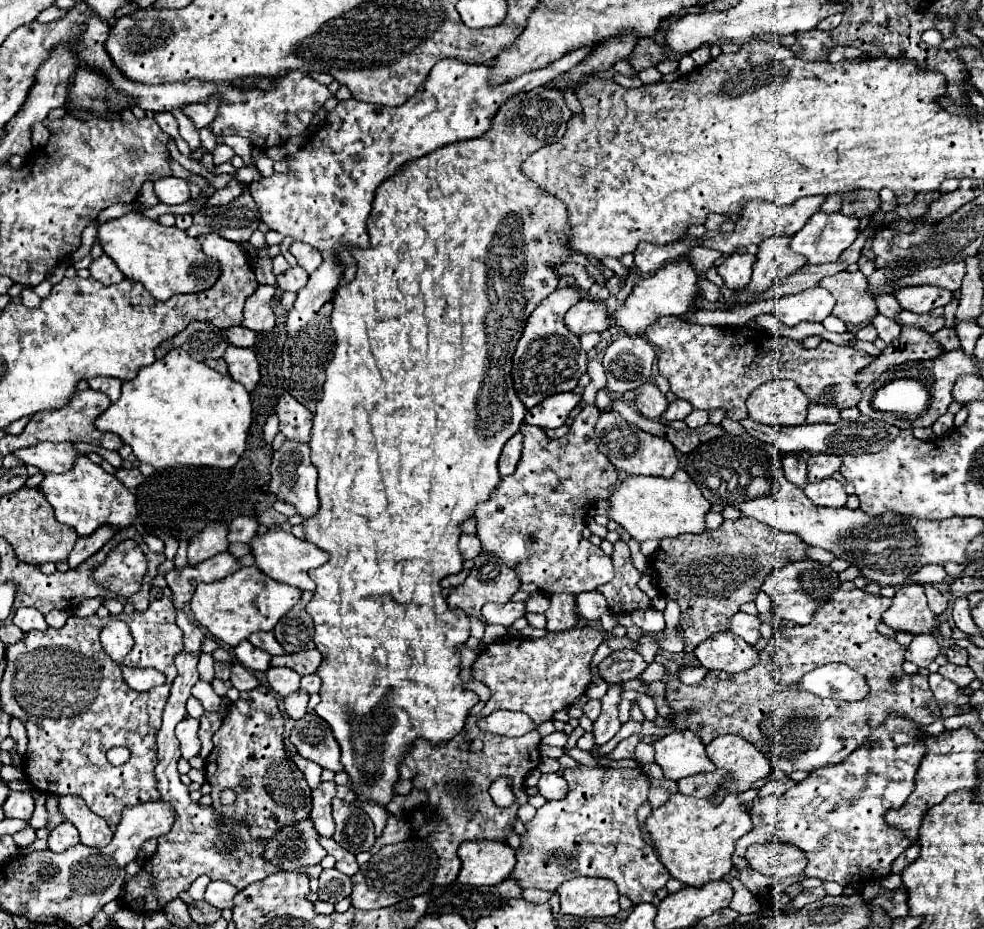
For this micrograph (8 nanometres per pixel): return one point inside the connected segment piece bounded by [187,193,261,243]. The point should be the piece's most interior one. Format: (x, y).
(235, 221)

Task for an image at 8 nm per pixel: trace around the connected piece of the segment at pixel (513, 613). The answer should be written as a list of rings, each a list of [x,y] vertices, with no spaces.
[[[485,603],[481,609],[481,615],[489,625],[503,625],[511,627],[519,617],[525,615],[525,605],[523,603]]]

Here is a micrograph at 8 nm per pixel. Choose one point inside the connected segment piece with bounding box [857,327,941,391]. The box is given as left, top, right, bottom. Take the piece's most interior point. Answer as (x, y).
(913, 343)

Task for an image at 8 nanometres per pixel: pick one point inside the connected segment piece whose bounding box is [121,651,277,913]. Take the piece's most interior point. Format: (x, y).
(196, 845)

